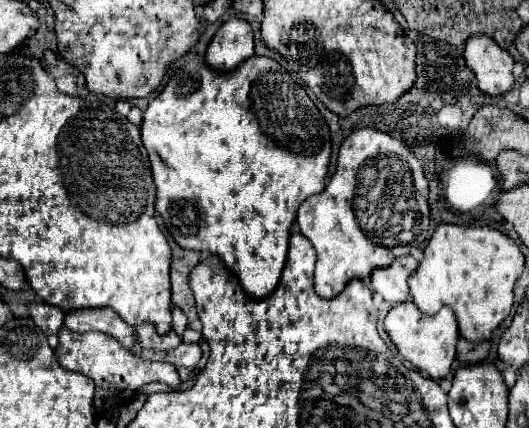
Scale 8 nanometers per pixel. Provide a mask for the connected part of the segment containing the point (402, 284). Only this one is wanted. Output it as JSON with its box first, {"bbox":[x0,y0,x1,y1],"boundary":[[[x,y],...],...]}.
{"bbox":[372,255,418,303],"boundary":[[[408,255],[396,259],[390,267],[374,269],[372,289],[388,303],[402,303],[408,299],[408,279],[416,271],[418,261]]]}

